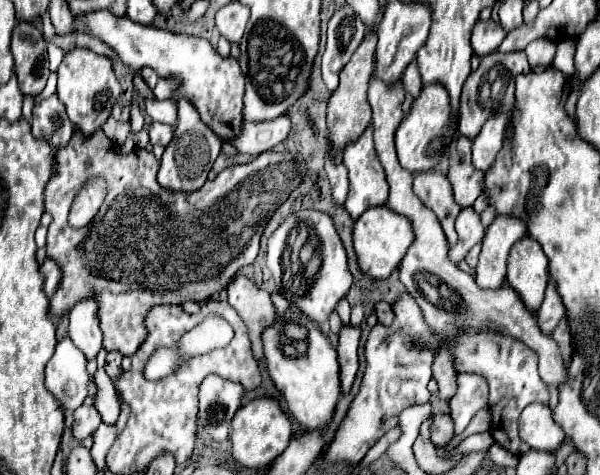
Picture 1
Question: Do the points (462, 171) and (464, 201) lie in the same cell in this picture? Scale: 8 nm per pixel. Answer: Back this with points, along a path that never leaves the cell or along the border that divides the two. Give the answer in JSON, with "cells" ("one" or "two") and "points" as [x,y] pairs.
{"cells":"one","points":[[462,186]]}

